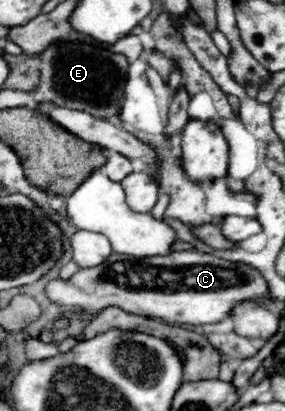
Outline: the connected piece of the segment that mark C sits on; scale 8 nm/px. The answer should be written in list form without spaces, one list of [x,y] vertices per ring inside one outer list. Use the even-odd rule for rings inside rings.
[[[184,250],[184,252],[170,252],[166,256],[152,256],[146,258],[148,266],[166,268],[166,270],[180,270],[184,274],[184,286],[174,290],[154,290],[154,288],[130,288],[118,286],[114,280],[106,280],[106,262],[94,268],[80,268],[72,278],[50,280],[44,288],[46,296],[58,306],[80,308],[84,314],[98,314],[104,308],[118,306],[128,314],[148,316],[148,318],[162,318],[170,324],[214,324],[228,318],[228,308],[236,304],[236,300],[260,300],[260,304],[268,302],[268,286],[264,278],[254,268],[246,264],[234,264],[220,260],[216,256],[204,256],[202,252]]]

